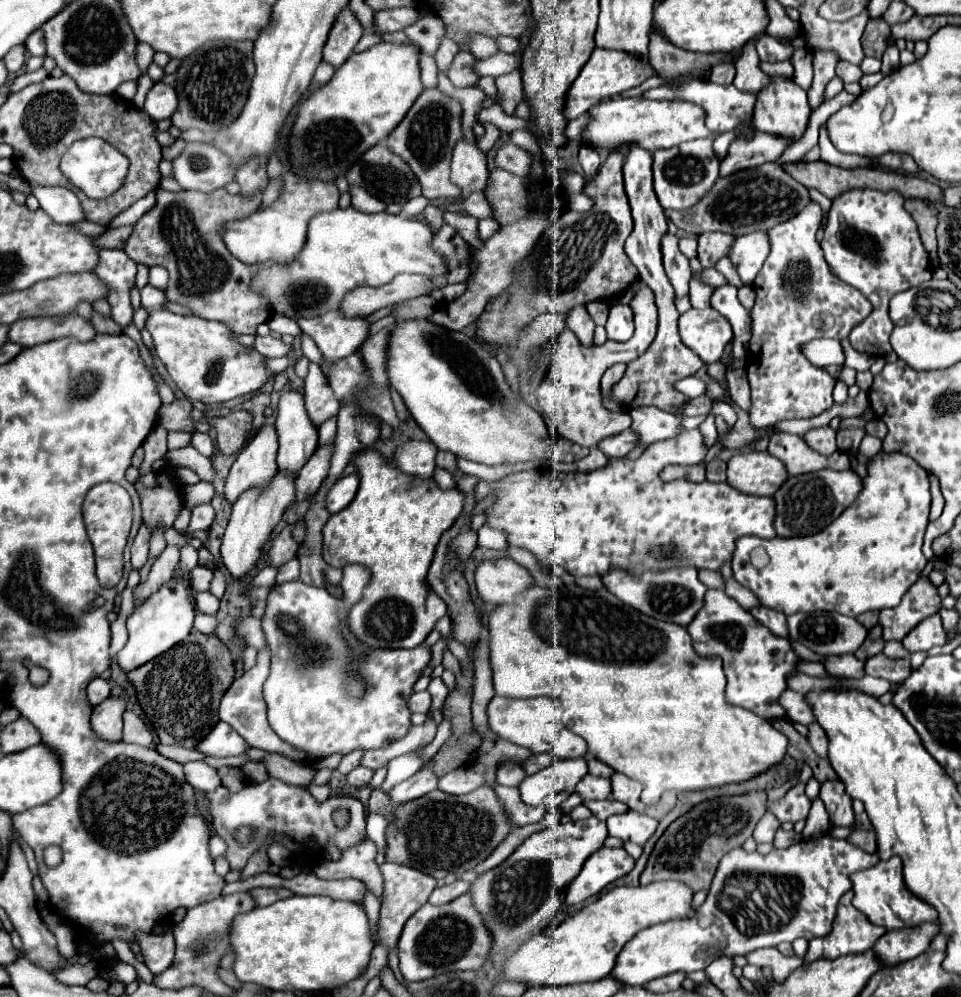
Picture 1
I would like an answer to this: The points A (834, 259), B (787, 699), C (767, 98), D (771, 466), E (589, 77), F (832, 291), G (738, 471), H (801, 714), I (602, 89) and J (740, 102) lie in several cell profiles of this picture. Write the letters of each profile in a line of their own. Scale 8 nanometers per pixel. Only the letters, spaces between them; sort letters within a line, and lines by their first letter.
A
B H
C
D G
E I
F
J

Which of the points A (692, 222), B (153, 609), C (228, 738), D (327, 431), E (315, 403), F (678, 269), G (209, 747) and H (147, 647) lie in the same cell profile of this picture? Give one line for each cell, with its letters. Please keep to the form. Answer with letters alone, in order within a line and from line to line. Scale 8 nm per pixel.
A
B H
C G
D
E
F

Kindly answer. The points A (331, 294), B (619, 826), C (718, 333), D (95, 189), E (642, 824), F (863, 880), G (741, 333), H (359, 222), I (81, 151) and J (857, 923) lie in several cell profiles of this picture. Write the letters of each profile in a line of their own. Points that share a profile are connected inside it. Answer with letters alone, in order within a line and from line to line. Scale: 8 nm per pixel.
A H
B E
C
D I
F
G
J

